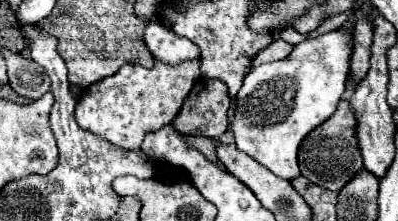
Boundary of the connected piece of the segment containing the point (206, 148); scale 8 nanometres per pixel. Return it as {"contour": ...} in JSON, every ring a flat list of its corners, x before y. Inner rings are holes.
{"contour":[[187,136,185,140,187,140,191,146,195,146,197,150,201,150,201,152,207,156,207,160,217,162,217,160,215,160,215,148,213,148,217,140,211,140,211,138,195,138,195,136,193,136,193,138]]}

